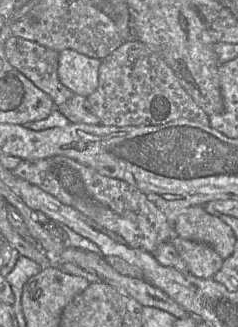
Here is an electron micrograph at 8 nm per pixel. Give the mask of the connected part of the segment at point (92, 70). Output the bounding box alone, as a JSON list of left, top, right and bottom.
[59,49,101,97]

